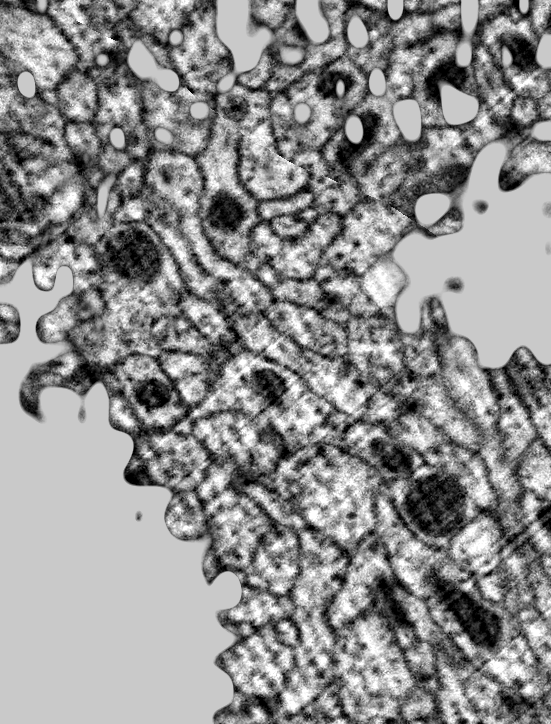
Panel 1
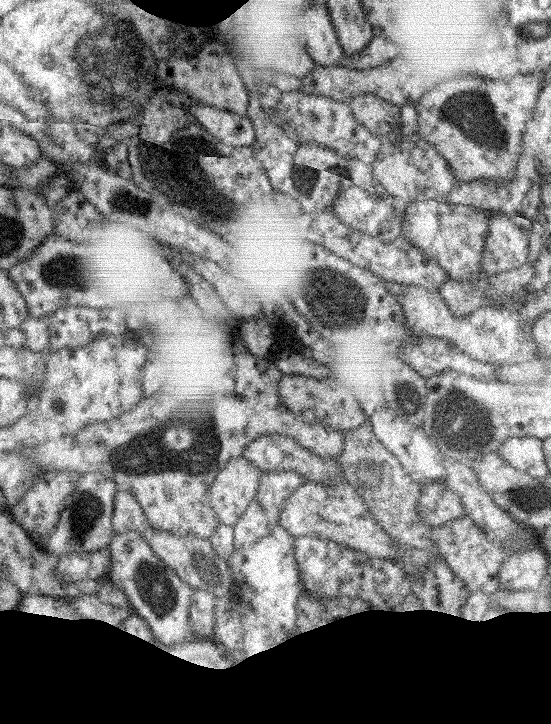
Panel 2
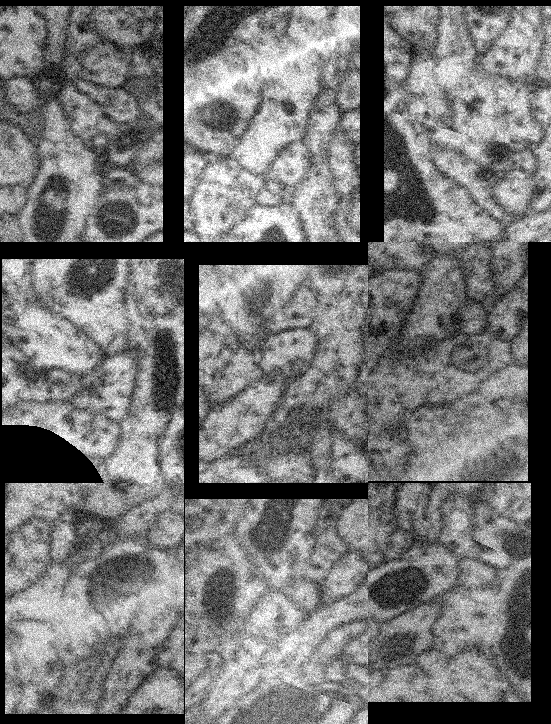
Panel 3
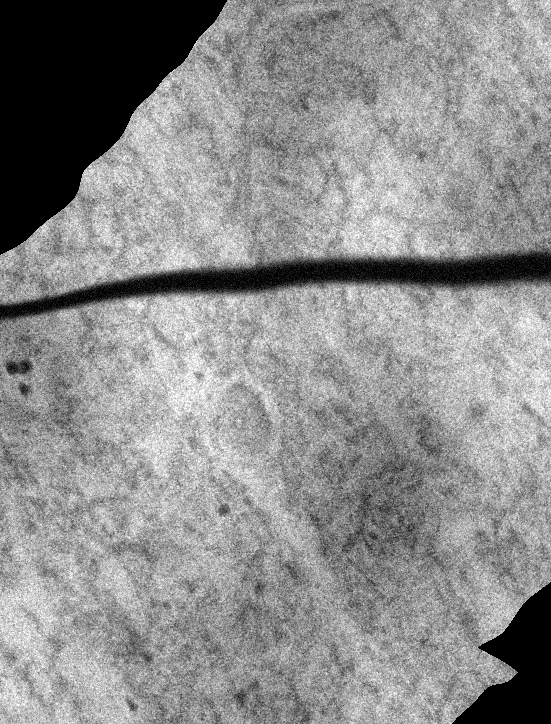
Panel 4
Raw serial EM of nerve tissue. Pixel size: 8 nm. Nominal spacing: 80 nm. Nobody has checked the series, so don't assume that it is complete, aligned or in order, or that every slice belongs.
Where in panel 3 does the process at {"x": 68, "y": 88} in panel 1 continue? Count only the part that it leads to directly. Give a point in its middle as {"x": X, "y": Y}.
{"x": 349, "y": 571}

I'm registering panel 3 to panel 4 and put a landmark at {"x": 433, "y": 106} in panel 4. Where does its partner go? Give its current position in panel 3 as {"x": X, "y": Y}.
{"x": 358, "y": 509}

